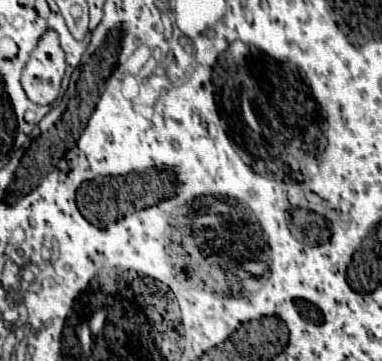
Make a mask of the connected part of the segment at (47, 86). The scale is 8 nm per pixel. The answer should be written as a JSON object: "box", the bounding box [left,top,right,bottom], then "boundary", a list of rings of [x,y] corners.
{"box":[21,31,65,105],"boundary":[[[45,31],[27,65],[23,67],[21,87],[37,105],[51,105],[59,97],[61,79],[65,75],[65,53],[55,31]]]}

